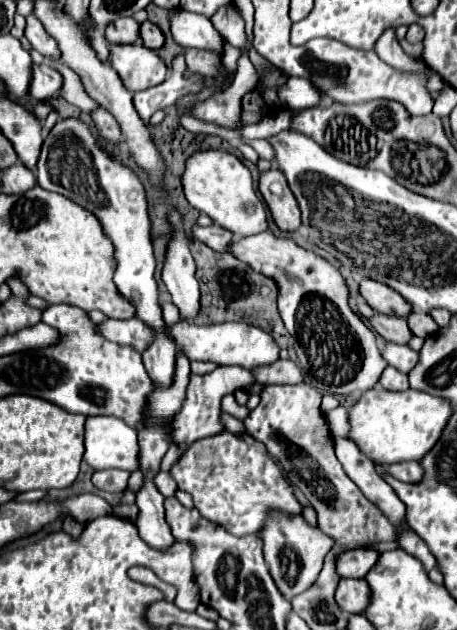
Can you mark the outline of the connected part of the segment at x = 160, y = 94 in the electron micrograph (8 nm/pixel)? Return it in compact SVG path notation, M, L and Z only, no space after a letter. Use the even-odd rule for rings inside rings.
M181 52L173 58L173 66L171 66L171 72L165 82L133 94L133 104L135 104L135 110L141 116L141 120L149 122L149 118L157 110L163 110L163 108L175 104L177 98L181 98L185 92L195 92L201 86L199 76L195 76L193 80L185 80L183 72L185 72L185 54Z

